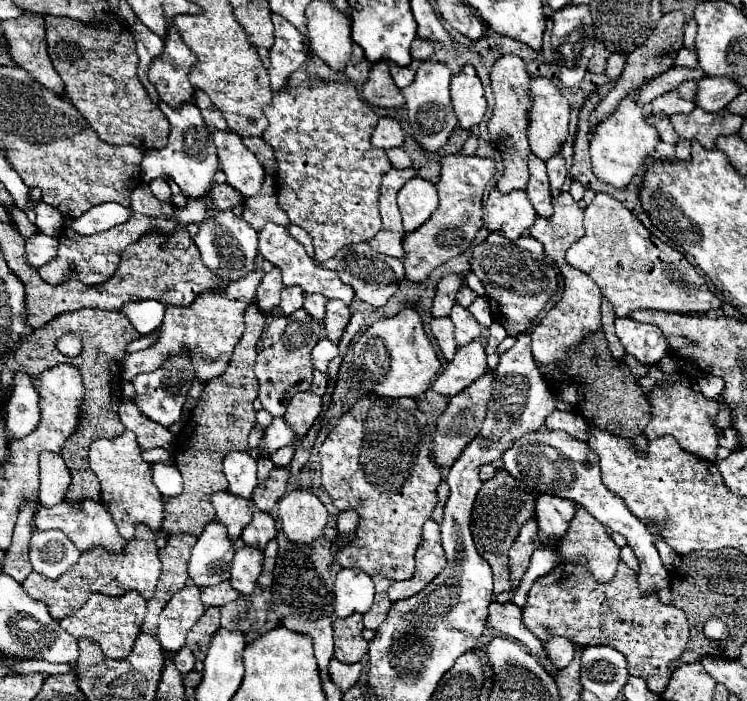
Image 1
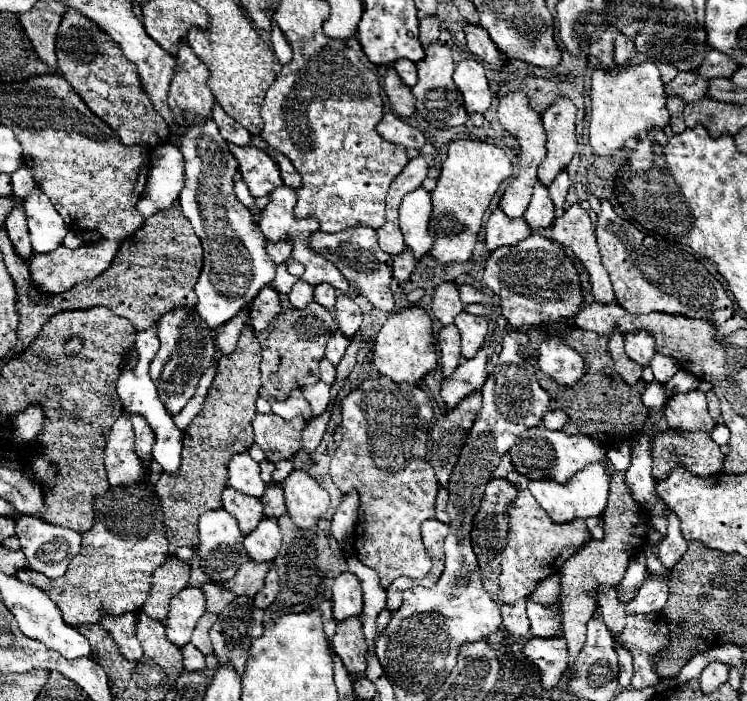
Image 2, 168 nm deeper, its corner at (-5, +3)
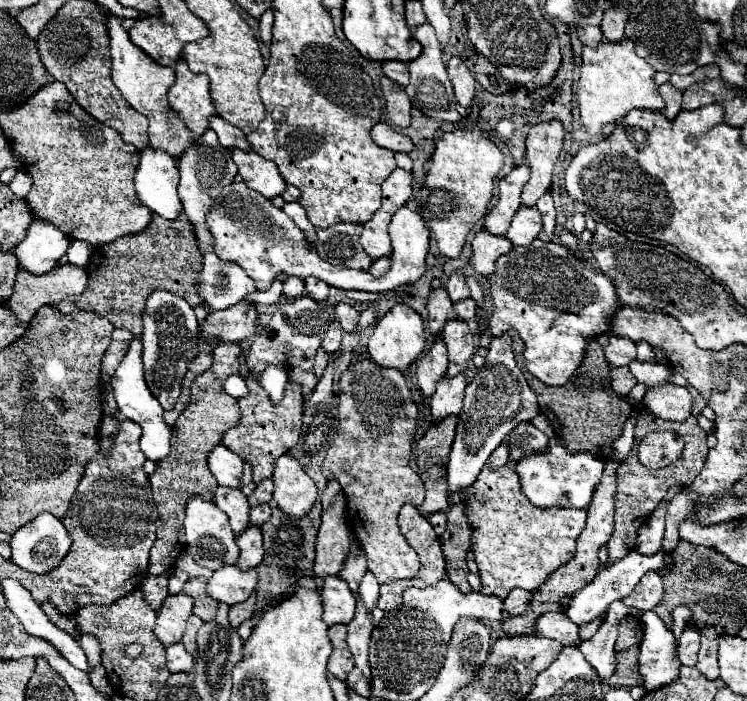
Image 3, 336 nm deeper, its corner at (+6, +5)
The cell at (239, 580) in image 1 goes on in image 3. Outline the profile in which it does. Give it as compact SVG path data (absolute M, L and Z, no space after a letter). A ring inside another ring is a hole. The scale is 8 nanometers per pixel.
M224 566L214 572L214 576L208 582L208 596L216 602L224 602L228 606L244 602L258 584L256 570L240 570L236 566Z

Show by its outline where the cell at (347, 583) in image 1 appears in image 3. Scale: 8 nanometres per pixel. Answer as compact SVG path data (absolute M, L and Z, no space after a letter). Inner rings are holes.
M326 576L322 586L324 598L324 622L328 626L348 624L354 616L356 598L352 596L348 584L340 576Z

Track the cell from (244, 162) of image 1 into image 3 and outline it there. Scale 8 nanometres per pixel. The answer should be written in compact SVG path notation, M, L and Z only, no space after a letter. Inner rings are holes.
M232 150L232 160L238 166L238 174L242 180L256 192L260 192L264 198L272 200L280 196L286 190L286 182L280 176L278 168L274 162L262 158L256 152L242 152L242 150Z

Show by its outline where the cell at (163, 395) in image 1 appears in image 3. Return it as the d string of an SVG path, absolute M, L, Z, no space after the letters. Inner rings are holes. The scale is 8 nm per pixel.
M156 290L146 300L146 310L142 314L144 332L142 332L142 360L144 360L144 378L150 392L156 396L164 410L172 410L178 402L182 378L186 374L188 358L184 352L196 346L198 338L198 320L190 304L186 304L180 296L174 296L164 290Z

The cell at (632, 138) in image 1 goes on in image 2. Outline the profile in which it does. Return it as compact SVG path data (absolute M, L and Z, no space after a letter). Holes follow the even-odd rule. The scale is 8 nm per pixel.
M645 62L639 66L629 66L619 72L619 76L607 76L597 70L591 80L591 126L589 144L597 156L613 158L623 150L625 142L639 138L649 130L663 130L669 124L669 112L665 108L665 92L657 66Z

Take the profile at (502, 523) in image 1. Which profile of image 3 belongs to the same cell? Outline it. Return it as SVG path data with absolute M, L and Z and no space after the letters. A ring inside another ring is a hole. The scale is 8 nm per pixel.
M456 502L446 512L448 526L440 542L442 542L444 560L446 560L446 576L450 578L450 582L456 584L456 588L462 594L470 594L472 588L466 580L466 574L468 574L466 554L470 552L470 544L472 544L472 536L470 536L472 528L464 516L462 506L464 506L462 502Z

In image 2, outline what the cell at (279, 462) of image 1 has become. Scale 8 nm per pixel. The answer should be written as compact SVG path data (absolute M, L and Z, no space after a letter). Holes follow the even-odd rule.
M279 460L277 464L275 464L275 472L273 472L273 480L275 482L283 482L289 474L291 474L291 470L293 470L293 464L291 464L291 460Z

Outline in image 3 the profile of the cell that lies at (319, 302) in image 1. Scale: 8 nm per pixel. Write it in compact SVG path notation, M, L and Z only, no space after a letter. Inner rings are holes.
M308 278L306 282L306 294L310 294L314 300L324 302L328 298L328 284L324 284L324 280L316 280L316 278Z

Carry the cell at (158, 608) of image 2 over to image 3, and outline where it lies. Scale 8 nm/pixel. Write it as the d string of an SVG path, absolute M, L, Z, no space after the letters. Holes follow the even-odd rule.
M148 576L142 590L148 604L158 612L168 598L168 576Z

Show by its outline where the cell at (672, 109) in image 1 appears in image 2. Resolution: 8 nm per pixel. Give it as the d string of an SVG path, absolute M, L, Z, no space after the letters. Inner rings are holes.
M679 72L669 84L665 84L665 94L681 96L685 102L695 102L705 96L707 84L707 80L695 78L691 72Z

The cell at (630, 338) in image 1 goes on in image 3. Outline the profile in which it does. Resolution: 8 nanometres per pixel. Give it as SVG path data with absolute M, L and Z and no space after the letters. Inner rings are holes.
M608 336L604 344L604 358L610 366L628 366L636 358L636 344L630 338Z

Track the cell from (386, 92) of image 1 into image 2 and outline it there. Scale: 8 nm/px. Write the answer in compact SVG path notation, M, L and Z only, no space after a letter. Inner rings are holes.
M393 66L387 68L387 74L385 74L385 80L383 80L383 88L385 88L385 94L391 102L391 108L395 110L397 116L401 118L407 118L415 112L415 98L409 90L409 86L405 86L399 78L399 74L395 72Z

